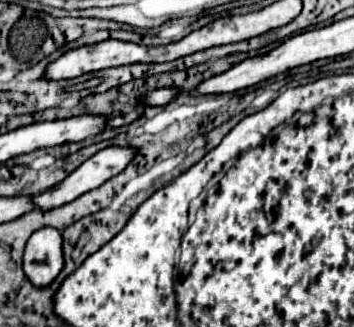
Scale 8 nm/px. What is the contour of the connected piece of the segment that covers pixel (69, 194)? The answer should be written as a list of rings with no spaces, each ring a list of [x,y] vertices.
[[[108,147],[98,151],[88,161],[84,161],[76,171],[72,171],[62,183],[34,195],[32,197],[34,207],[42,211],[50,211],[74,201],[86,191],[100,187],[110,177],[118,175],[132,161],[134,153],[136,153],[134,149],[126,149],[126,147]]]

